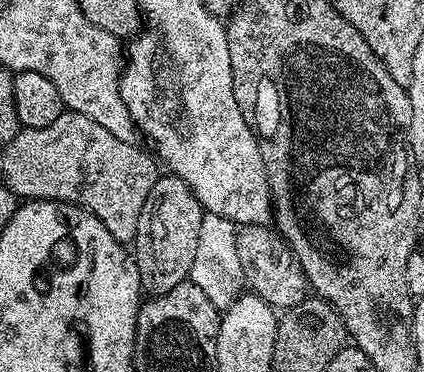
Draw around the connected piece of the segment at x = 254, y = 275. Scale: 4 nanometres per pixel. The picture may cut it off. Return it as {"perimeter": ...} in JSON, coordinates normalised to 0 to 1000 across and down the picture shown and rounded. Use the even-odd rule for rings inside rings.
{"perimeter":[[[566,608],[559,618],[559,688],[568,696],[573,755],[590,788],[616,796],[651,836],[665,839],[710,817],[729,798],[724,747],[656,626],[625,608]]]}

